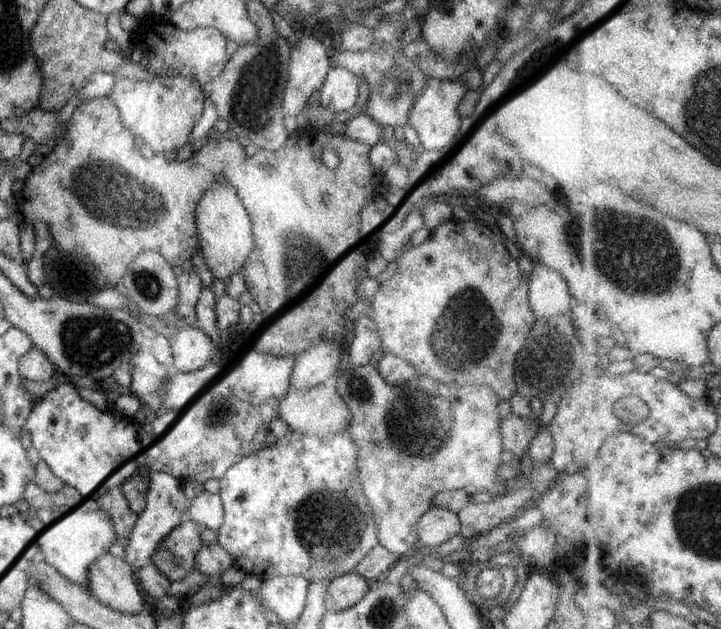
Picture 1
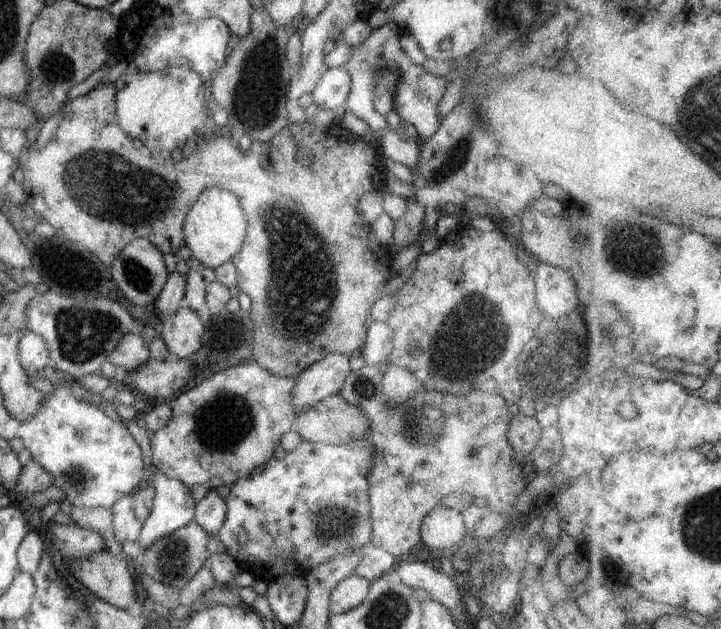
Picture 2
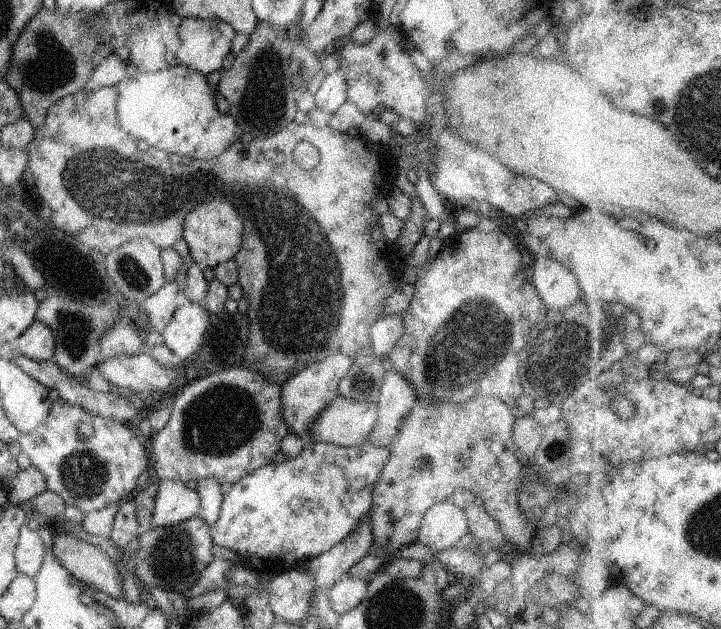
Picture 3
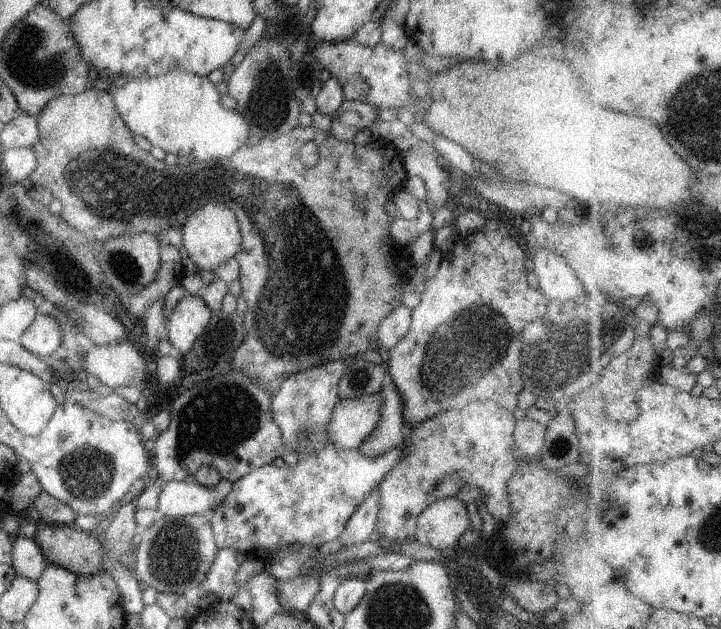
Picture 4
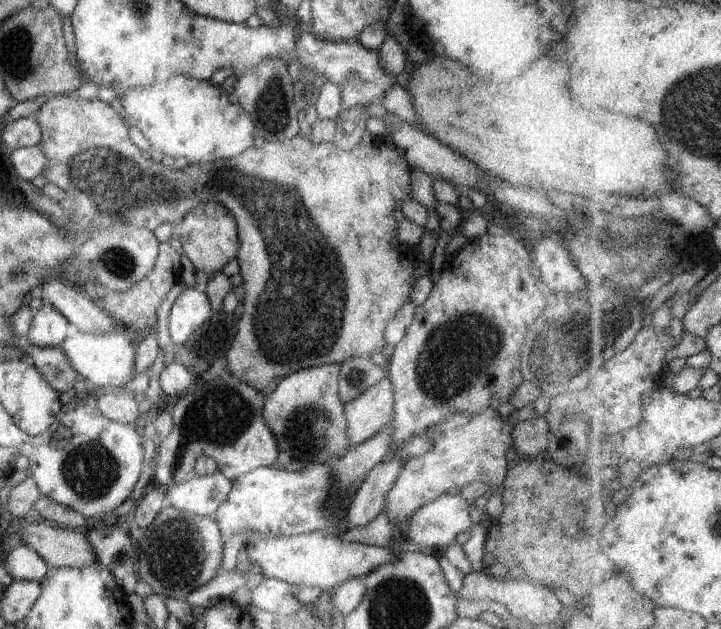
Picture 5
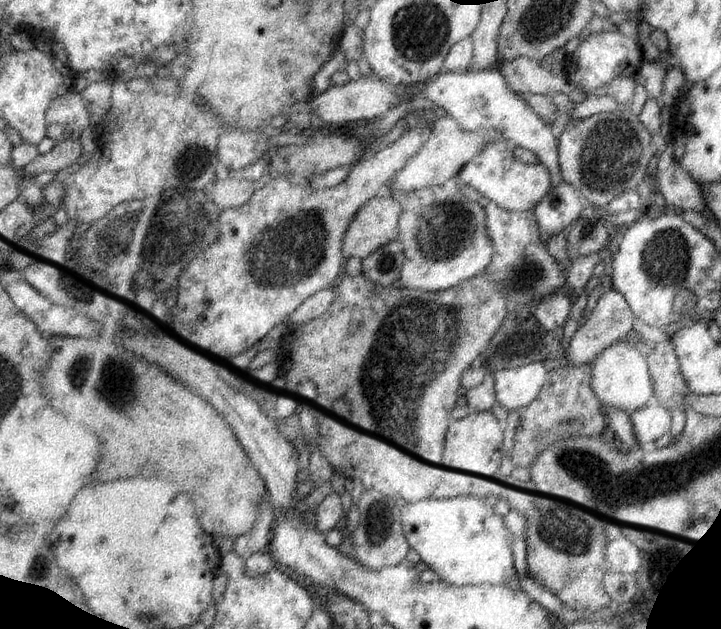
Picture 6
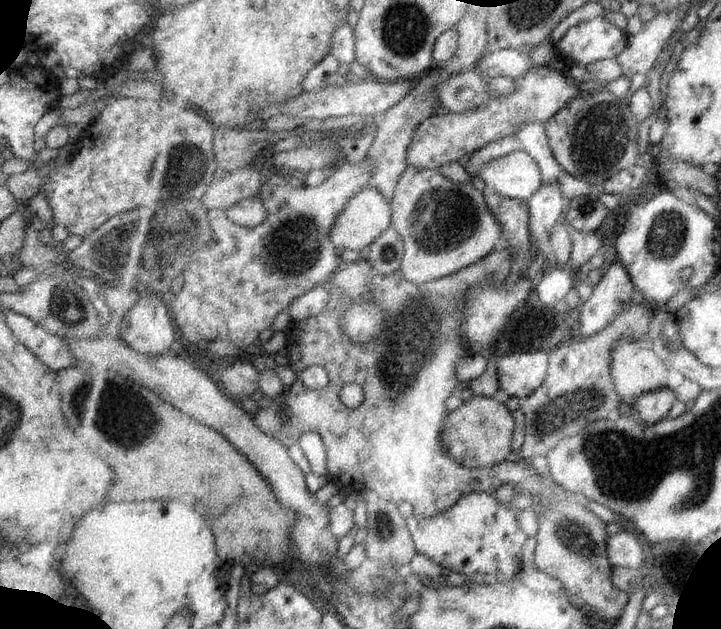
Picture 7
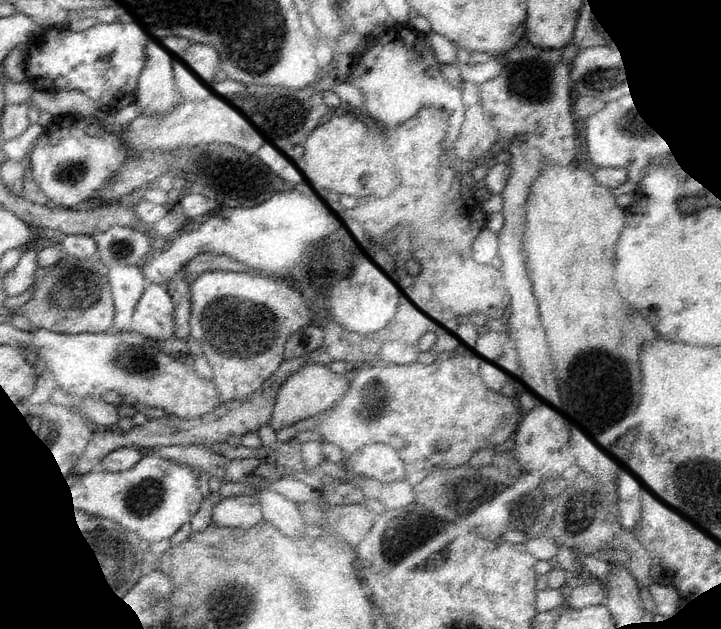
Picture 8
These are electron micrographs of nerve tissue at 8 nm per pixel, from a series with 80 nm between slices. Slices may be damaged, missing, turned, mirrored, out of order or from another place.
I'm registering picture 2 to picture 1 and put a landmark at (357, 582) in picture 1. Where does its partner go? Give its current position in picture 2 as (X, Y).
(359, 585)

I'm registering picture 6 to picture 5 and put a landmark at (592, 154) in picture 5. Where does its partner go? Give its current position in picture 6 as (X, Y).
(94, 379)

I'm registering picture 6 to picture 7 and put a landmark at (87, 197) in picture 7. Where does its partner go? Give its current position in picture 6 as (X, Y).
(90, 190)

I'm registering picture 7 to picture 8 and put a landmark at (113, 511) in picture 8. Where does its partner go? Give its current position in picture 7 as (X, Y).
(420, 0)

